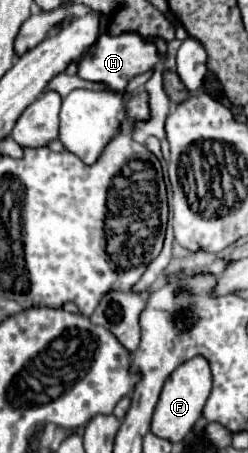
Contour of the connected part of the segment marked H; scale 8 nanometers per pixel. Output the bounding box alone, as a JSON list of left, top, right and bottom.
[77,32,159,92]

